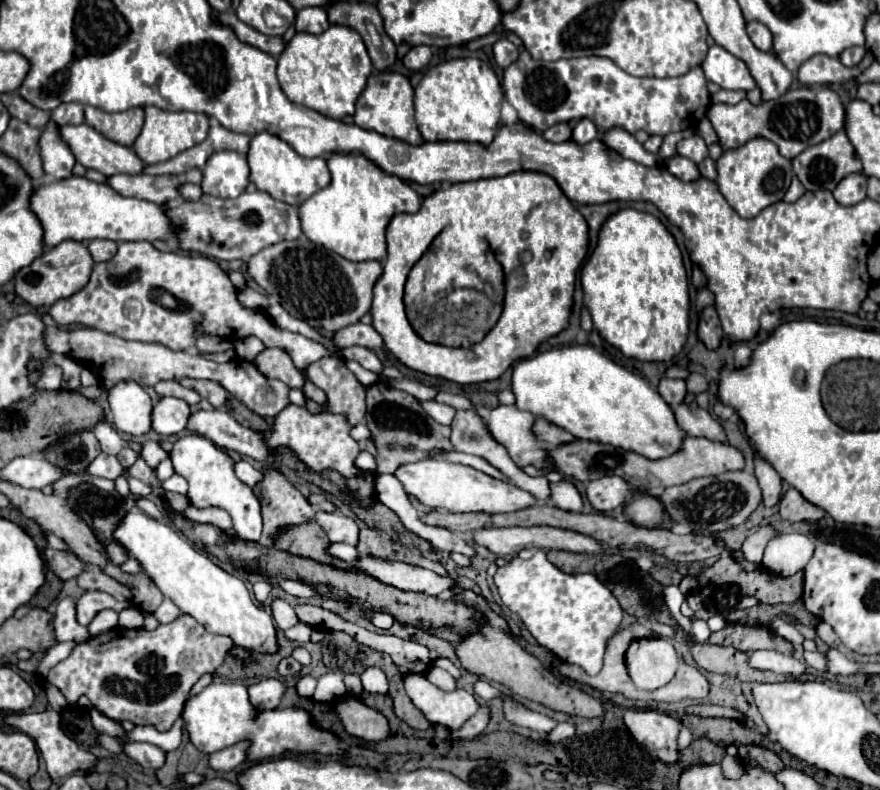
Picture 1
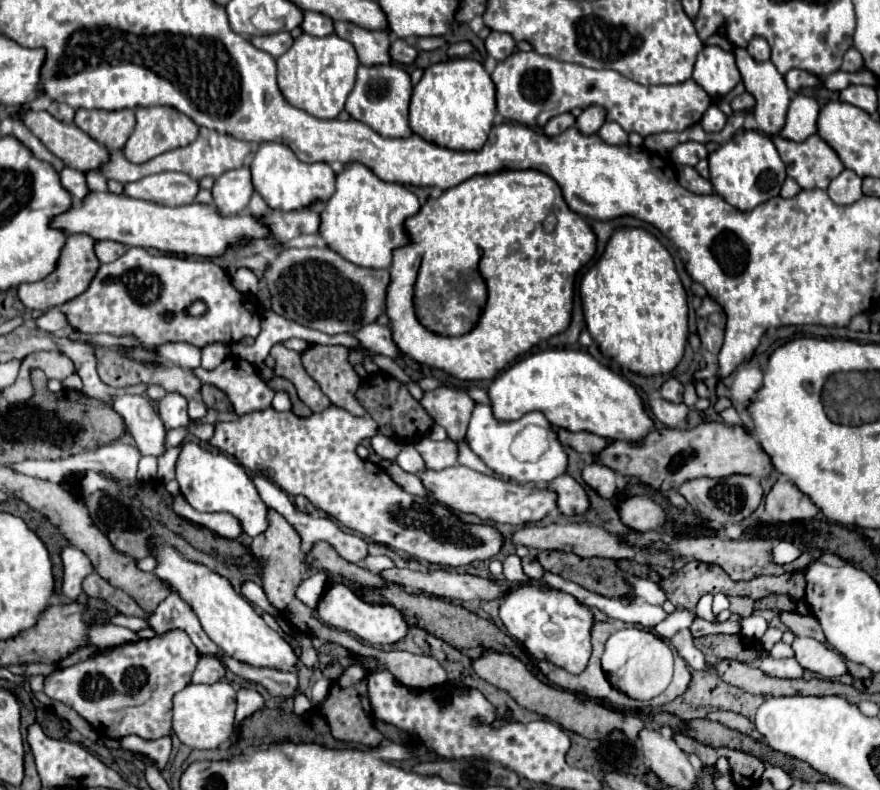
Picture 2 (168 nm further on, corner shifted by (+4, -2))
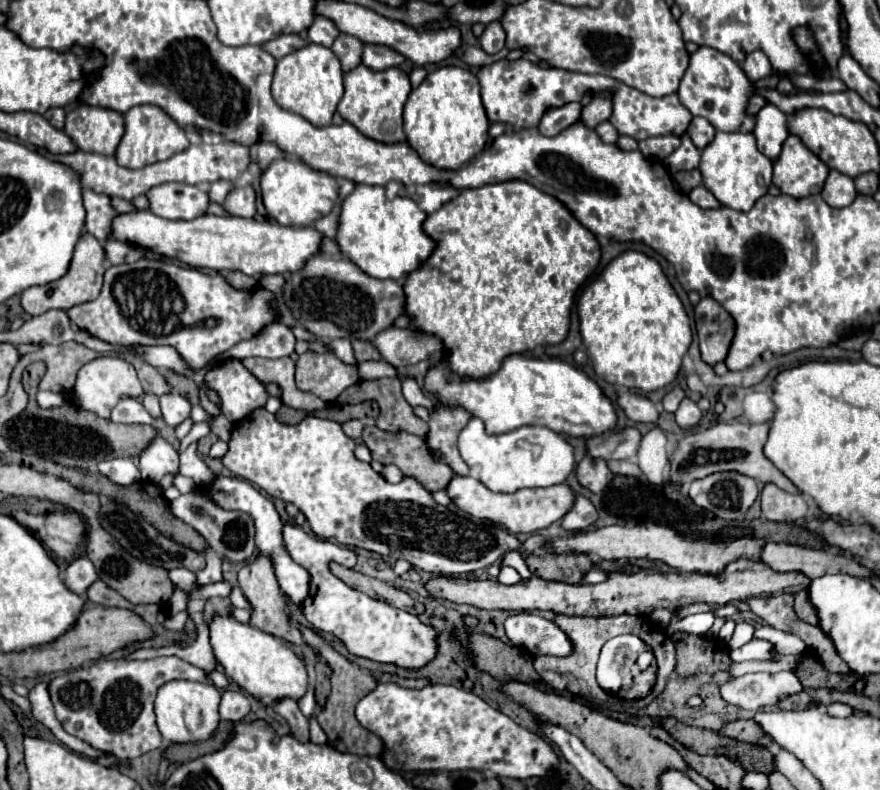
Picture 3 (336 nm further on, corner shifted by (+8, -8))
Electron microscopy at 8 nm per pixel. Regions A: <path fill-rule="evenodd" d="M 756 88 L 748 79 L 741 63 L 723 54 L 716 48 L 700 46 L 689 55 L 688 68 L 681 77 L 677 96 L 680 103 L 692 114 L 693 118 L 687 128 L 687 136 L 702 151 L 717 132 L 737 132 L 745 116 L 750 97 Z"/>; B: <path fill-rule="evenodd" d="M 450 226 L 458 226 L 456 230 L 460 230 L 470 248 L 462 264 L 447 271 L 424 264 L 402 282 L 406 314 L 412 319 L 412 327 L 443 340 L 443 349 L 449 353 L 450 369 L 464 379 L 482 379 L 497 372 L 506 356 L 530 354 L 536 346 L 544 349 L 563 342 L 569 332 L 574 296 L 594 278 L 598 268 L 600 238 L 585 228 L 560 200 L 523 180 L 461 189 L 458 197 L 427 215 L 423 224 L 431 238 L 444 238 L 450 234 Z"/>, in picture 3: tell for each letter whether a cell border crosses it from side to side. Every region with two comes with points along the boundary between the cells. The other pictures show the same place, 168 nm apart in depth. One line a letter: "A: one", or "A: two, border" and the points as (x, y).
A: two, border (693, 117), (695, 115), (703, 117), (716, 133)
B: one

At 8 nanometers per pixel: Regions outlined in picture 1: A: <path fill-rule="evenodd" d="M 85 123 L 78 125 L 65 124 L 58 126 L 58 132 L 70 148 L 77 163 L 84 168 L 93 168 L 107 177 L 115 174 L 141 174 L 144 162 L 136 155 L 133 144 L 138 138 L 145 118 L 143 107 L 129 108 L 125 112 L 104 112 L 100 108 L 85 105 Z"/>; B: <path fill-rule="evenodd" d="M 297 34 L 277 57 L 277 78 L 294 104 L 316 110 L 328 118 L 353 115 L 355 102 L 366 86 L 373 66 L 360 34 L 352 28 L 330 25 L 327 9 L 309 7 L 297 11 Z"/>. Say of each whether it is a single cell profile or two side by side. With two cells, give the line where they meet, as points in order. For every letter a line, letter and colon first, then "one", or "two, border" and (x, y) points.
A: two, border (85, 123), (88, 123), (109, 139), (132, 147)
B: two, border (330, 26), (320, 33), (302, 31), (297, 33)

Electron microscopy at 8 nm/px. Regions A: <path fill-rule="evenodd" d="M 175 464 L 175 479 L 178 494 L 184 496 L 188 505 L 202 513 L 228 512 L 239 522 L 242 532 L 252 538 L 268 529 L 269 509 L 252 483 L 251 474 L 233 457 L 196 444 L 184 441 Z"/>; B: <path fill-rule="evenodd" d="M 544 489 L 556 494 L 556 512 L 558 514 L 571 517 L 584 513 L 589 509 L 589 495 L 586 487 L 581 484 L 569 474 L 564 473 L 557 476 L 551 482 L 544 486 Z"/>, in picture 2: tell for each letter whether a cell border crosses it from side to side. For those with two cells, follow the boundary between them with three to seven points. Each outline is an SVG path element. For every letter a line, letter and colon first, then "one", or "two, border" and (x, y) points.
A: one
B: one

